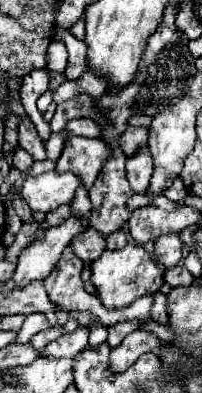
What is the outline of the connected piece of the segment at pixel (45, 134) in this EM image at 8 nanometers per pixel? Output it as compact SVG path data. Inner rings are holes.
M43 69L43 71L27 73L23 77L23 85L21 85L21 91L19 91L21 93L21 103L23 103L29 119L33 121L33 125L39 131L43 141L47 141L51 137L51 129L49 129L49 123L45 123L45 119L41 117L35 103L47 91L47 87L49 87L49 71Z

